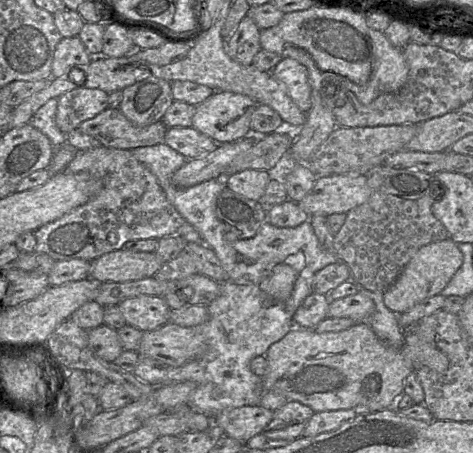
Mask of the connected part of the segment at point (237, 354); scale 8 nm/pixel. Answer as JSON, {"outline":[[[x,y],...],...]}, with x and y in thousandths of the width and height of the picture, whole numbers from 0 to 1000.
{"outline":[[[347,316],[283,327],[277,338],[330,391],[353,442],[391,490],[419,510],[431,539],[452,554],[480,603],[480,616],[465,625],[463,651],[438,675],[442,704],[425,720],[410,722],[423,728],[431,777],[423,788],[381,810],[357,812],[357,839],[351,845],[410,843],[414,854],[402,872],[400,892],[450,923],[484,901],[548,896],[558,872],[556,839],[531,819],[531,795],[543,786],[558,786],[577,757],[596,748],[622,722],[619,698],[626,684],[647,656],[664,645],[666,605],[693,583],[721,576],[719,570],[706,552],[691,554],[679,545],[653,488],[619,503],[592,503],[562,486],[535,523],[480,532],[455,470],[457,437],[476,415],[474,395],[446,395],[400,415],[376,415],[362,404],[362,393],[395,355],[383,340]]]}

